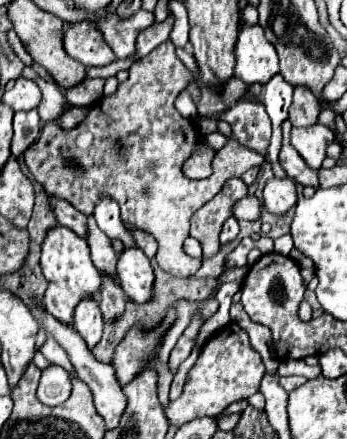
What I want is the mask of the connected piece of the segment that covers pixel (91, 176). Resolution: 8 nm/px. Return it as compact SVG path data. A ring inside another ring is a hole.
M166 40L164 44L160 44L158 48L154 48L148 56L144 56L140 62L132 64L130 68L130 78L126 82L120 84L120 88L116 90L116 94L106 96L100 100L100 106L90 108L88 118L74 130L60 130L56 126L56 122L46 122L42 128L42 134L38 138L38 142L34 142L28 150L32 154L32 158L24 158L26 166L30 168L32 176L46 188L48 194L52 194L52 198L60 198L70 202L76 210L80 210L82 214L90 216L94 210L94 204L98 202L100 194L106 192L110 194L118 204L120 204L120 216L122 222L132 222L138 230L148 232L156 238L158 242L158 254L156 254L156 262L170 274L174 276L194 276L198 272L198 268L202 266L202 260L194 260L182 250L182 244L188 236L190 230L190 218L192 214L202 208L208 200L212 200L222 184L232 178L232 176L242 176L246 170L254 168L254 166L262 166L264 156L250 150L248 146L240 144L238 140L230 138L218 152L214 158L214 174L206 180L188 180L186 176L182 176L182 164L184 160L192 154L192 150L198 144L198 134L194 130L194 122L186 120L180 116L180 112L174 108L174 100L176 96L186 88L186 80L192 78L192 72L176 58L174 54L174 44L170 40ZM88 130L92 134L92 146L88 150L80 150L76 146L76 136L78 132ZM66 160L74 160L78 166L78 170L64 166Z

